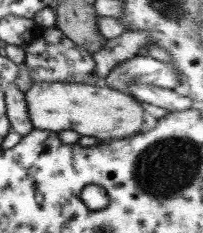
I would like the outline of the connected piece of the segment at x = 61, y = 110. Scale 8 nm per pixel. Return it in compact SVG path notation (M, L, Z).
M34 82L24 95L35 129L57 133L73 130L81 136L108 141L130 137L143 127L145 110L141 103L129 92L109 88L105 84Z

